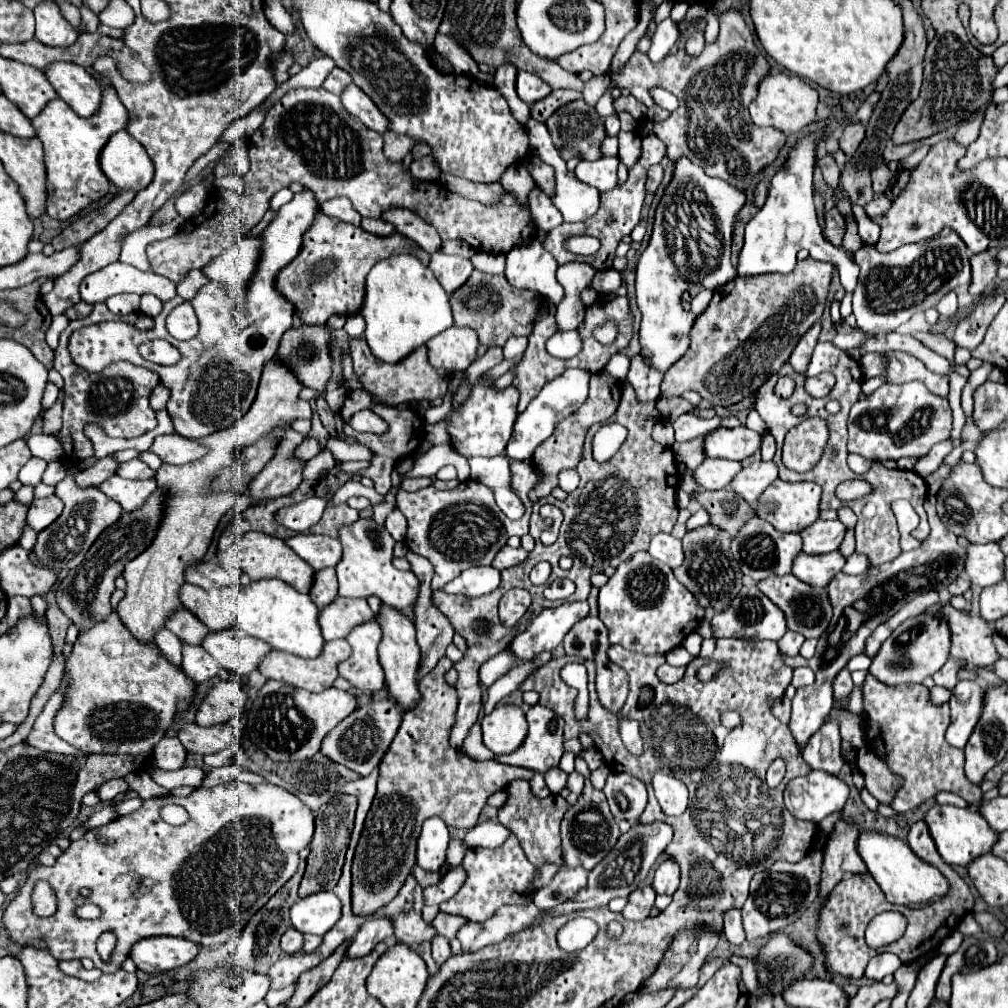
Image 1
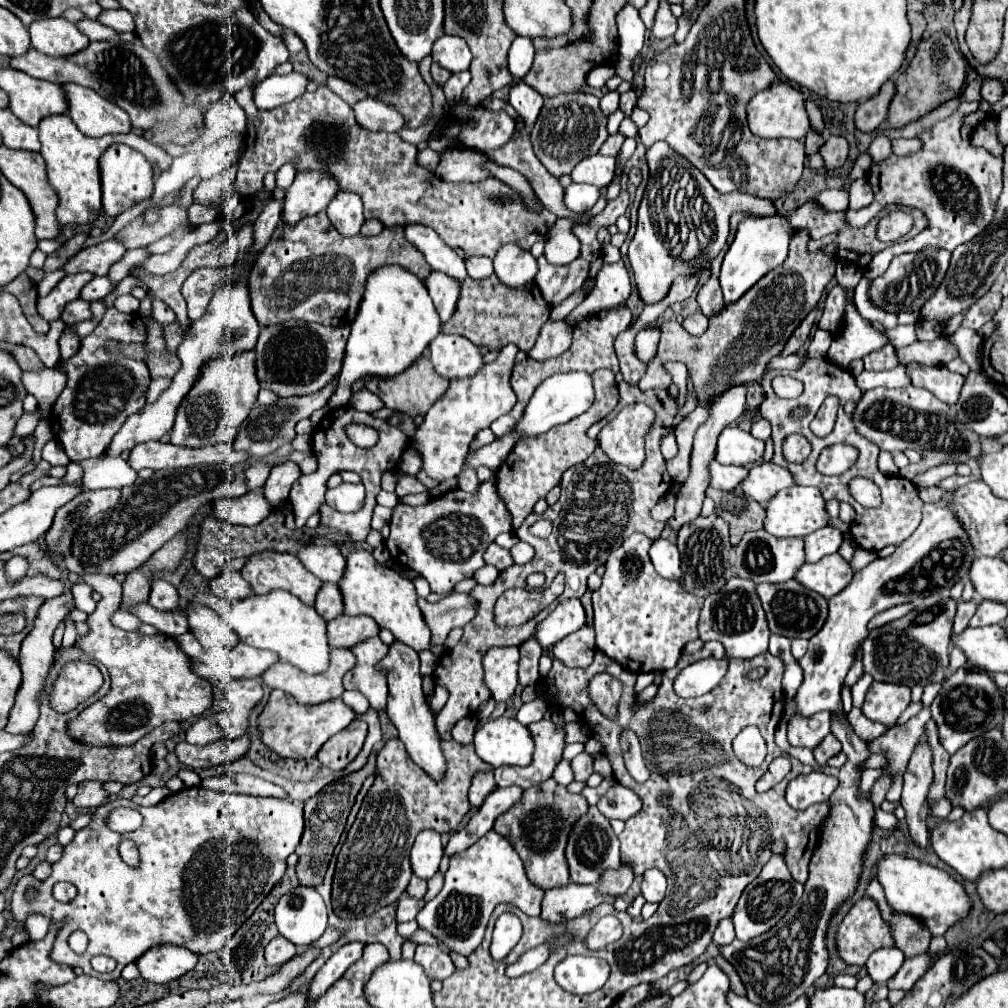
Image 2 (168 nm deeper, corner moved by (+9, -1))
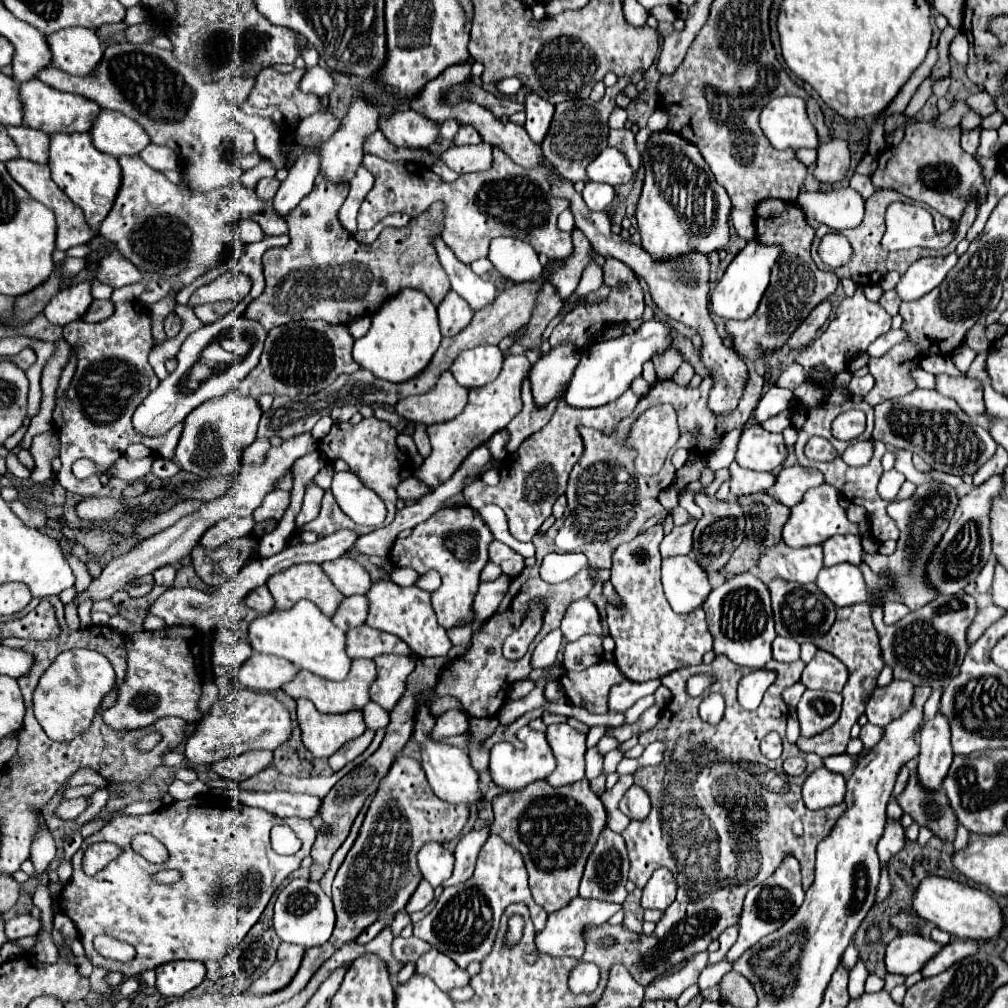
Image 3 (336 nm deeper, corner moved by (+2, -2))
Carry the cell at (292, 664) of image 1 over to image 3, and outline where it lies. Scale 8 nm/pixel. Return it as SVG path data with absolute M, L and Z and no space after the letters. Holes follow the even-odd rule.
M354 661L352 663L352 673L348 675L348 681L332 683L324 681L322 677L316 677L312 673L300 671L300 677L296 681L290 681L284 685L284 691L292 699L310 699L320 713L348 713L348 711L360 711L364 705L370 703L370 685L376 681L376 665L374 661Z

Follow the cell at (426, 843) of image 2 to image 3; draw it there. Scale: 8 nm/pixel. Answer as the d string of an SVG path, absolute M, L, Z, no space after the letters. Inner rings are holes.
M428 843L418 853L418 867L424 879L432 887L438 887L452 875L454 855L448 849L444 849L440 843Z

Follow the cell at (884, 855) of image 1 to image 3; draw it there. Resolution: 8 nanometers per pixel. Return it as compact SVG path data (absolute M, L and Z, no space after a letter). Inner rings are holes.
M928 877L920 883L918 891L912 897L916 913L936 925L938 929L960 937L960 939L972 939L972 941L994 941L1000 937L1000 931L1004 929L1004 917L1000 911L1000 905L984 891L972 889L968 885L962 885L952 879L944 877Z

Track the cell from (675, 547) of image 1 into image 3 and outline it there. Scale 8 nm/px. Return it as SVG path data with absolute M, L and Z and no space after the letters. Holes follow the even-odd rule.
M690 557L664 559L662 585L668 603L676 613L690 613L702 607L712 591L708 573Z

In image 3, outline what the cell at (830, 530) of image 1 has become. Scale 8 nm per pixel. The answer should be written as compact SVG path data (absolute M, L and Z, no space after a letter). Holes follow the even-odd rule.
M836 535L824 541L824 565L832 567L838 563L862 563L862 543L858 535Z

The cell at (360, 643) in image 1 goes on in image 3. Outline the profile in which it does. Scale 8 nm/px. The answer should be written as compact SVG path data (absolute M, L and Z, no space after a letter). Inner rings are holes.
M384 655L376 657L376 669L378 669L378 679L372 683L370 697L376 701L380 707L390 711L402 697L406 689L406 679L414 671L416 663L410 657L400 657L400 655Z

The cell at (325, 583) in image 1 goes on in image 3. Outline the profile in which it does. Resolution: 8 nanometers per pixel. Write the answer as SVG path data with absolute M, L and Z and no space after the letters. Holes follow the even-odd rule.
M356 595L356 597L346 597L340 603L340 609L332 617L332 621L342 631L350 631L354 627L364 625L366 617L368 617L368 597Z

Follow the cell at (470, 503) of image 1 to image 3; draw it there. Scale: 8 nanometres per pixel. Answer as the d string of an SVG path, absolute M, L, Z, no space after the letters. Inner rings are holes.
M472 507L460 509L440 509L428 521L414 527L412 535L406 539L396 539L390 549L390 561L396 567L410 567L418 575L436 569L442 575L442 585L432 593L432 607L438 615L438 623L444 629L452 629L460 623L474 619L474 595L480 583L480 571L488 561L488 545L492 543L492 533L482 521L480 513Z

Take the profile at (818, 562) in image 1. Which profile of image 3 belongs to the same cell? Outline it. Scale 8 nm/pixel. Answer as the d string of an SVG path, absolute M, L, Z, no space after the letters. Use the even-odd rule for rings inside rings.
M854 565L824 567L816 583L836 607L848 607L868 599L868 589L866 589L862 571Z

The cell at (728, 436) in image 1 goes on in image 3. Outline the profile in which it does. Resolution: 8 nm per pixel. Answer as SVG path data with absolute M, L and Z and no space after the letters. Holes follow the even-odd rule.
M760 425L748 427L740 435L736 463L754 471L774 471L788 457L784 437L780 433L768 433Z

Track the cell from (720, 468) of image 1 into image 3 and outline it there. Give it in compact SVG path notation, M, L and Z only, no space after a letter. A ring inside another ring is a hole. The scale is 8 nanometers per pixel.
M736 461L730 465L730 477L732 477L730 491L736 497L768 491L776 483L774 473L758 473L758 471L752 471L752 469L744 469Z

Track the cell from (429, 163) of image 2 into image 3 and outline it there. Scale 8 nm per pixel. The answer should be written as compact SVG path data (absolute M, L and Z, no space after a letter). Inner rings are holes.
M488 143L464 145L464 147L456 145L442 153L442 161L458 173L482 171L488 165L492 165L492 147Z

